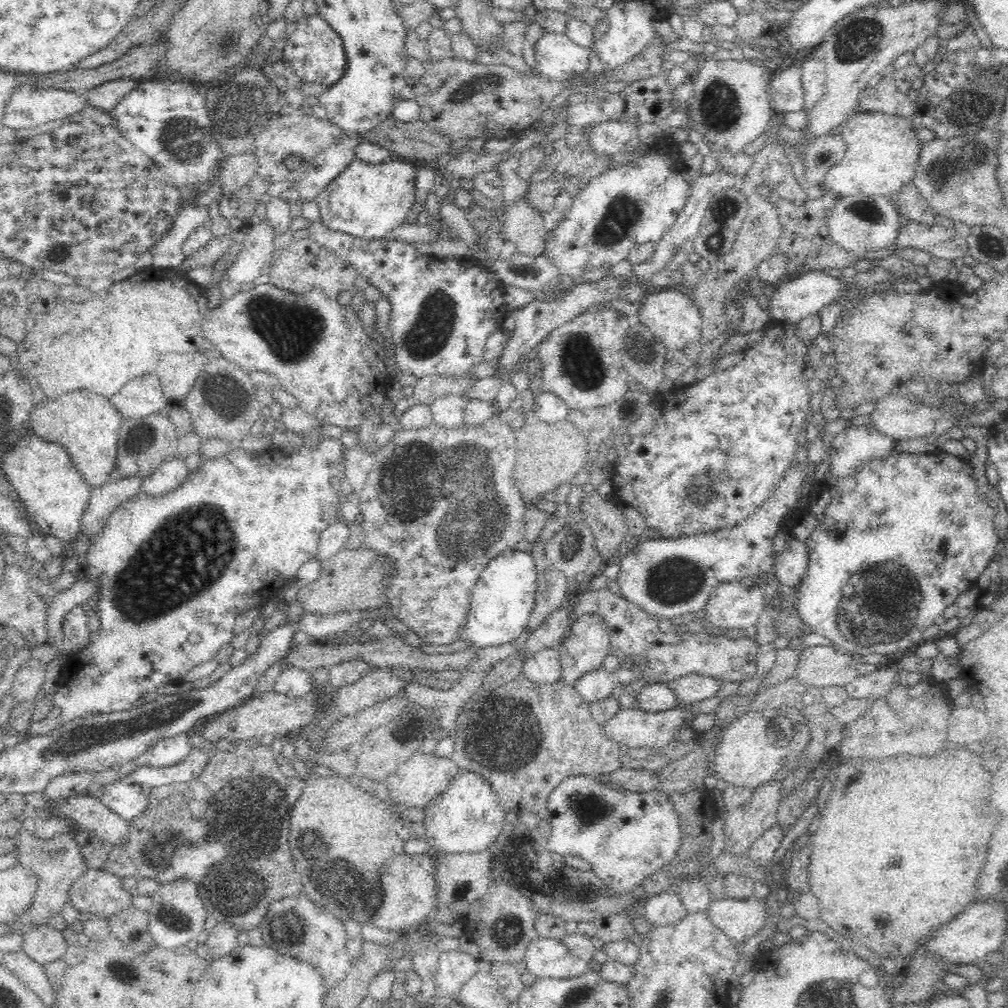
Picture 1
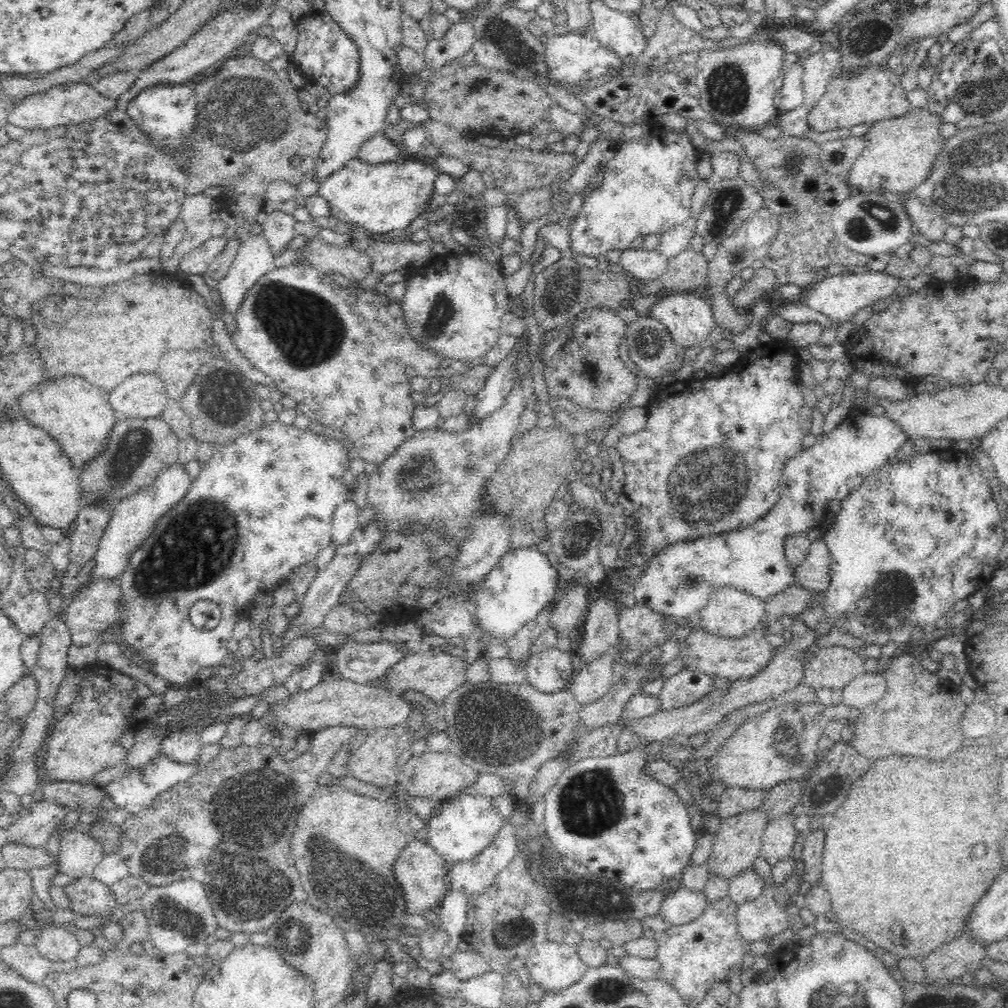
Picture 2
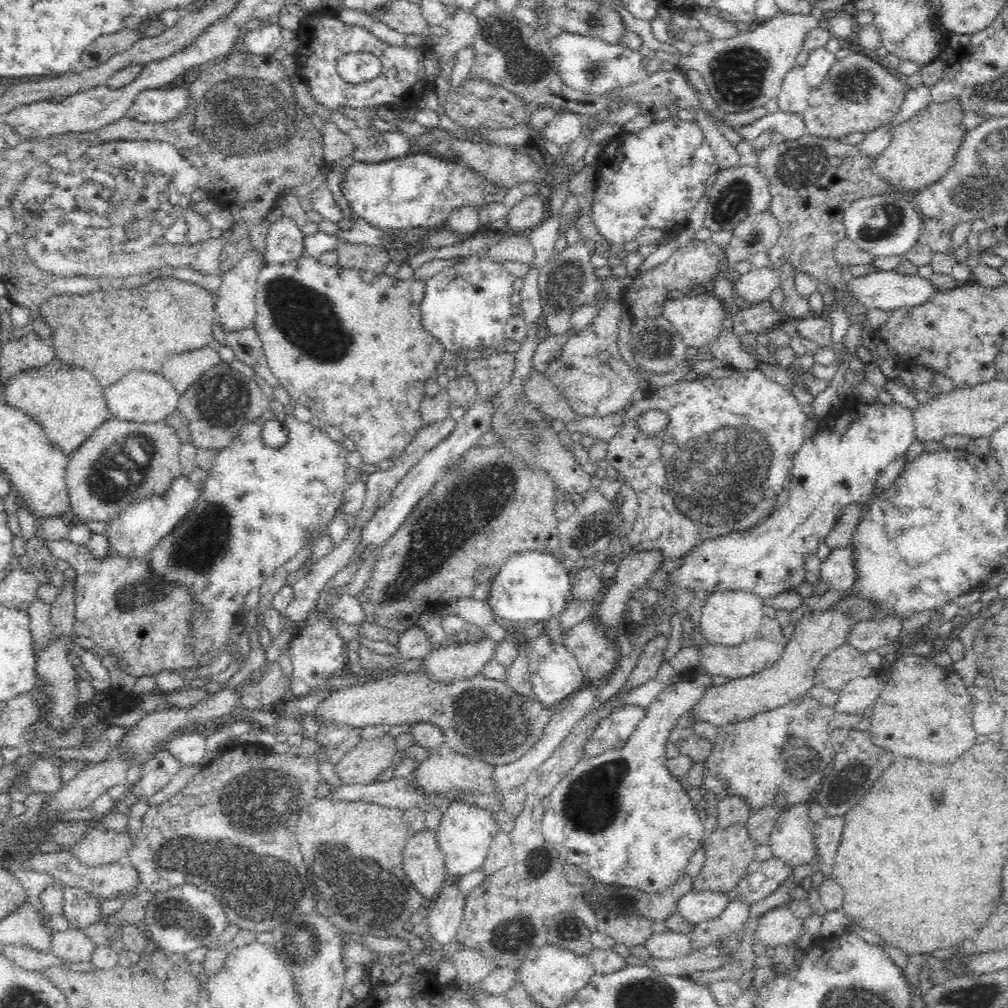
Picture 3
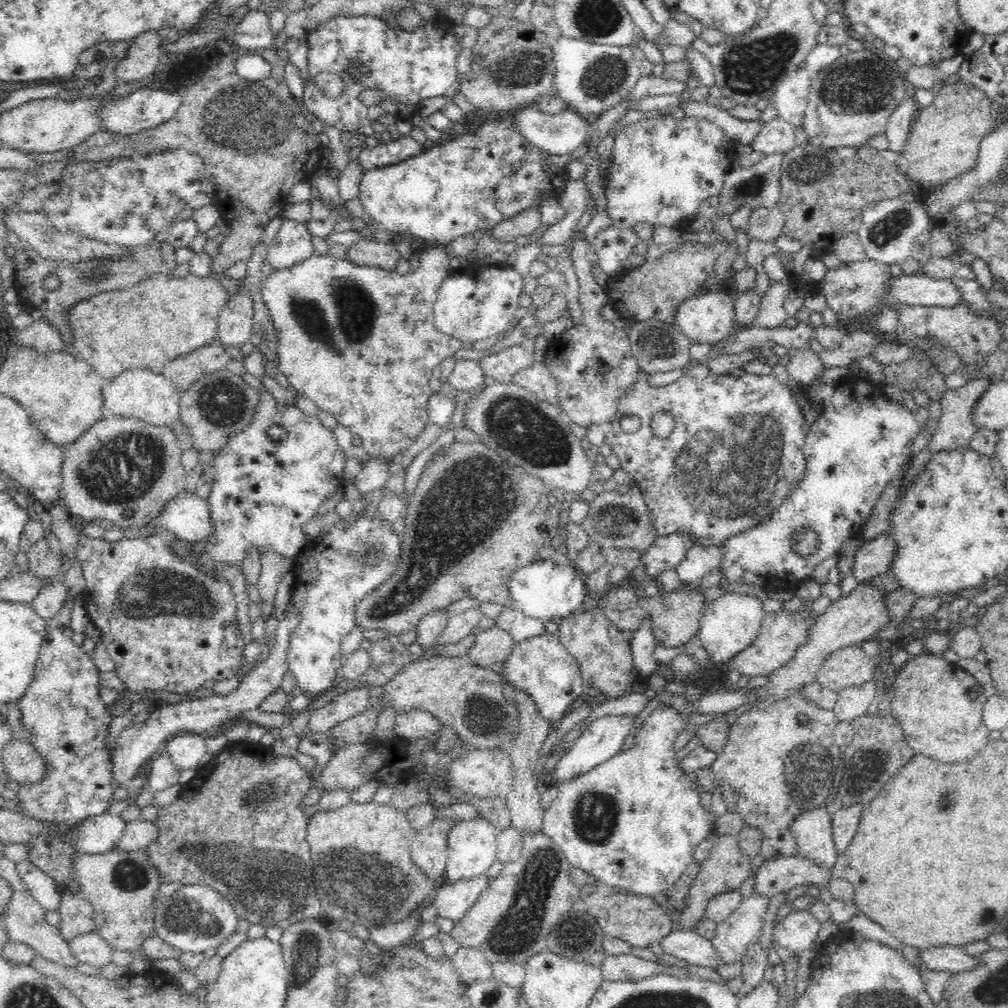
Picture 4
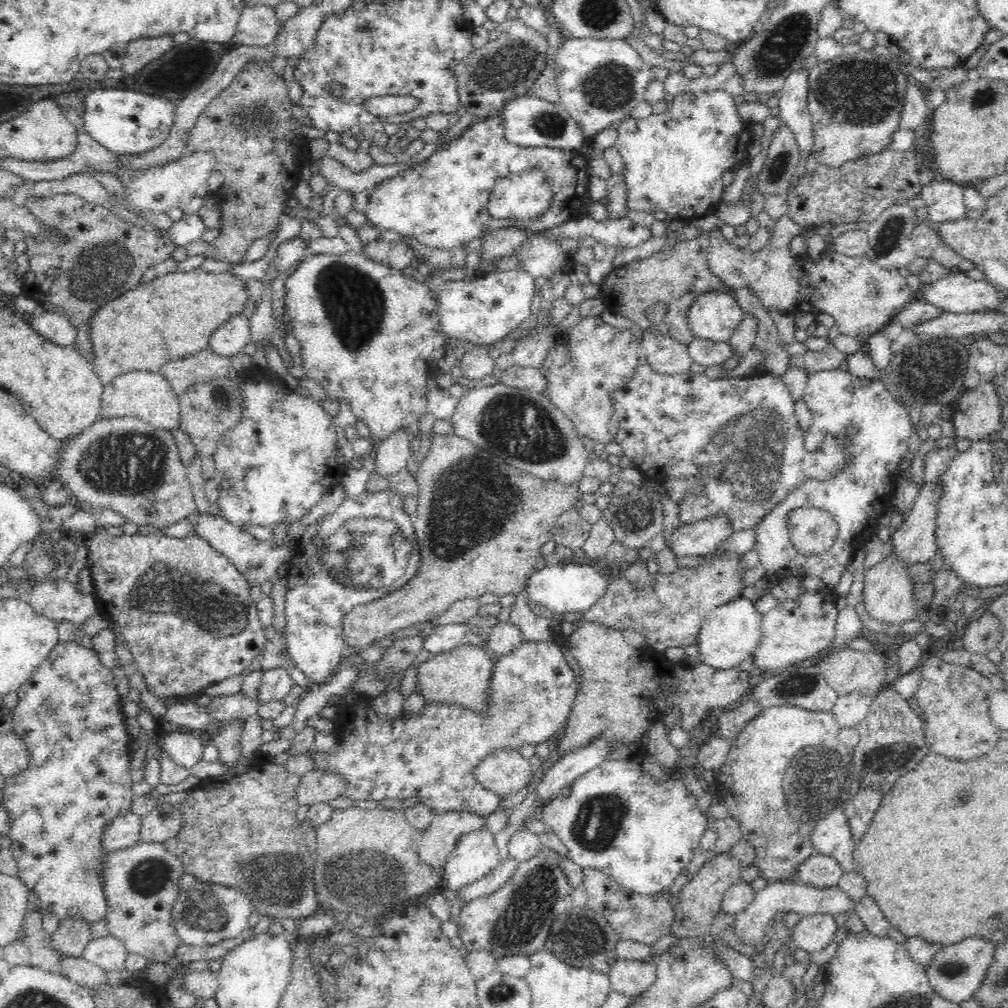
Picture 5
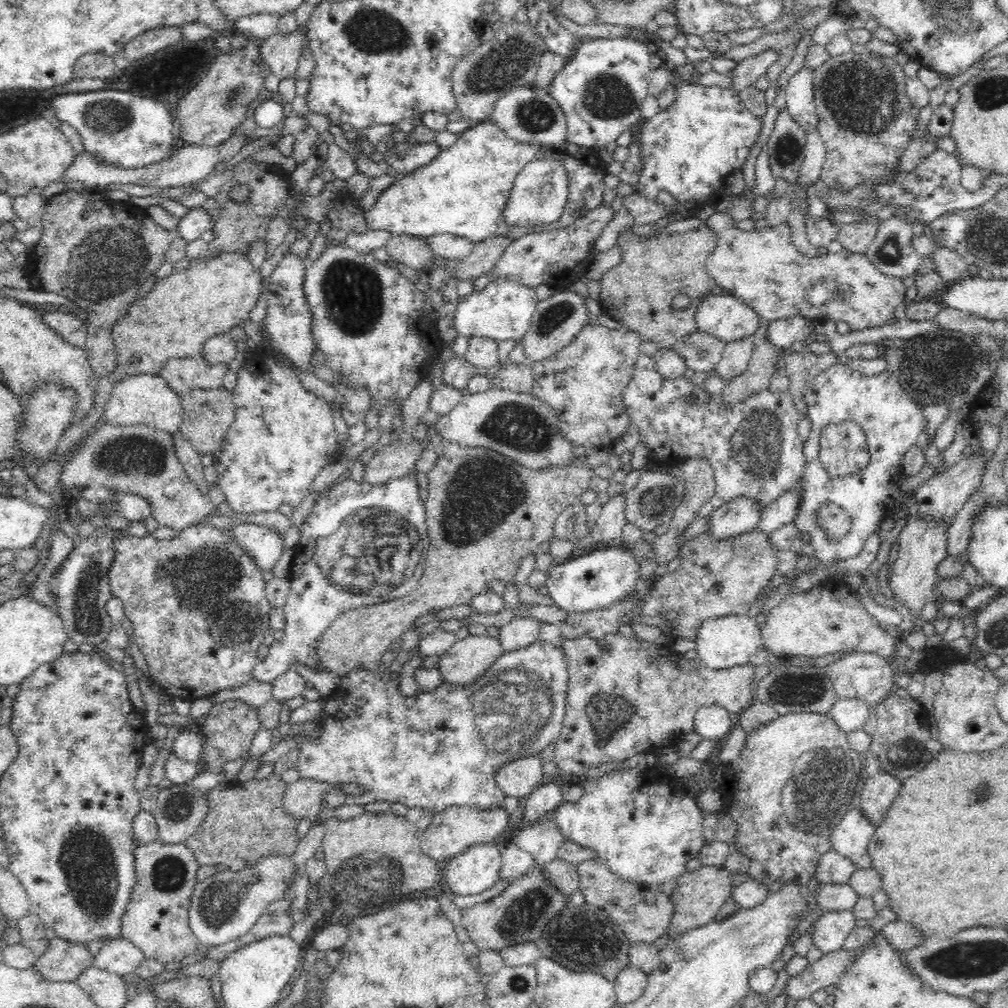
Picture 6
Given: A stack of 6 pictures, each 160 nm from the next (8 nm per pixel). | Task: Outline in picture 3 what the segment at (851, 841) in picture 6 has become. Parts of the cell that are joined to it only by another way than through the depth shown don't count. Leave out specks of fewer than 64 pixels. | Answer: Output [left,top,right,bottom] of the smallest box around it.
[767,803,816,864]

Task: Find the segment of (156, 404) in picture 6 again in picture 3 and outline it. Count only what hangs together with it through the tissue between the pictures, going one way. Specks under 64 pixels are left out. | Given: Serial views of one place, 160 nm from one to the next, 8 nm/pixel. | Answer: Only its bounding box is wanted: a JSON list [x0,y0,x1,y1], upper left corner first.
[105,370,180,423]

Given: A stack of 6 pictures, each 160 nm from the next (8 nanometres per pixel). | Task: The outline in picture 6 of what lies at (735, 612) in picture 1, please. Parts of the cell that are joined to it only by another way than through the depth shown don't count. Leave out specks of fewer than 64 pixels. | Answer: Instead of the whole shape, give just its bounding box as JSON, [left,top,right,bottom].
[695,614,763,670]

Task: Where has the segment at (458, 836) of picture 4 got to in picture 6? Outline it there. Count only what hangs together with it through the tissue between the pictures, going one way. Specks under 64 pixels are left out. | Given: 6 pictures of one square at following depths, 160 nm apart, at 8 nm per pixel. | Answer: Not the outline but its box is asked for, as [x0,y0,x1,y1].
[443,839,502,894]

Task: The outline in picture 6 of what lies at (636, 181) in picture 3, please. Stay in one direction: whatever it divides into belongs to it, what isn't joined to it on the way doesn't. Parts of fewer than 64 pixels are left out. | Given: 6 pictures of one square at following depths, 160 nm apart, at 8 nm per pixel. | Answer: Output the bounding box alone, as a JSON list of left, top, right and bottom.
[632,83,762,214]

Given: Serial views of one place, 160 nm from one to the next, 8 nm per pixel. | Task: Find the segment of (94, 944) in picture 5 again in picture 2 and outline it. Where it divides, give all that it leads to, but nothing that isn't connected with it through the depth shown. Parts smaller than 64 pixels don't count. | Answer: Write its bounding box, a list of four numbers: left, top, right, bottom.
[33,927,82,964]

